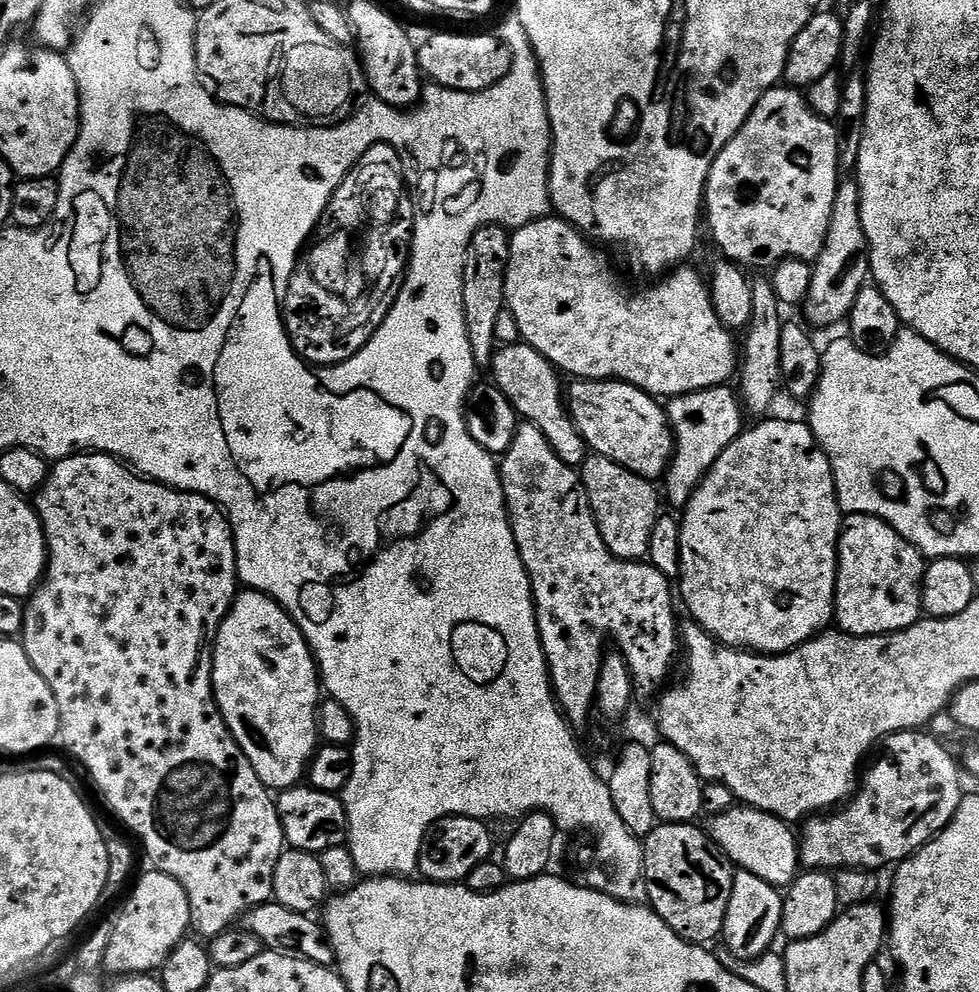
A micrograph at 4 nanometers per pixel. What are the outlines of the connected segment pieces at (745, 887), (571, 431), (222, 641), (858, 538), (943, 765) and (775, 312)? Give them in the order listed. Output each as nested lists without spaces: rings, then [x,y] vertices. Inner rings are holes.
[[[737,871],[733,875],[730,902],[727,903],[721,932],[725,949],[738,960],[752,960],[769,951],[780,932],[783,905],[783,895],[779,889],[748,871]]]
[[[526,343],[506,344],[493,356],[490,375],[493,376],[491,379],[496,387],[502,390],[502,394],[506,394],[517,413],[527,423],[538,426],[542,434],[546,434],[554,454],[558,454],[558,458],[562,458],[562,462],[566,462],[571,468],[579,469],[588,459],[590,449],[572,421],[562,384],[560,388],[562,376],[556,365]]]
[[[241,591],[220,623],[212,650],[212,695],[230,734],[269,790],[294,788],[305,779],[318,749],[322,681],[300,627],[266,594]]]
[[[849,515],[840,530],[840,545],[836,559],[836,614],[834,624],[851,636],[885,636],[888,632],[905,632],[922,618],[922,586],[926,557],[902,534],[876,516]]]
[[[909,730],[907,732],[895,732],[893,736],[889,736],[883,741],[884,757],[873,766],[872,769],[863,773],[862,779],[859,781],[858,787],[850,800],[843,806],[837,807],[835,810],[829,811],[827,814],[817,814],[803,821],[804,836],[799,837],[800,845],[800,862],[805,869],[808,870],[843,870],[846,868],[862,868],[865,870],[881,870],[887,864],[891,866],[899,865],[901,860],[907,860],[908,857],[918,852],[924,844],[927,844],[933,836],[936,836],[948,823],[954,818],[954,814],[958,810],[962,799],[962,791],[960,792],[960,774],[962,775],[961,765],[944,749],[944,744],[940,740],[935,740],[928,730]]]
[[[771,279],[751,281],[754,294],[754,310],[752,311],[752,323],[746,329],[744,344],[742,340],[742,359],[738,364],[738,392],[746,401],[746,408],[756,418],[763,417],[772,408],[776,400],[776,391],[781,391],[782,377],[780,375],[780,339],[782,338],[782,319],[780,311],[782,305],[774,294]]]

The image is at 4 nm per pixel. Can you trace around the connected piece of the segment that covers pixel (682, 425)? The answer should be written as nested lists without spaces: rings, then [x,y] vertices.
[[[728,386],[707,388],[701,392],[673,396],[667,401],[668,425],[672,428],[674,447],[672,461],[668,463],[667,473],[662,480],[662,492],[666,500],[668,495],[669,502],[677,510],[687,508],[706,473],[712,469],[714,462],[718,462],[722,450],[738,439],[746,427],[746,412],[741,397],[730,389]]]

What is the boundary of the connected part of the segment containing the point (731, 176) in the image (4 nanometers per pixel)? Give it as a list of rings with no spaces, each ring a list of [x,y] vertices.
[[[777,86],[772,88],[754,106],[752,113],[746,118],[746,122],[730,138],[730,142],[718,154],[714,166],[708,175],[708,185],[704,187],[703,207],[706,209],[706,228],[712,231],[712,236],[716,239],[716,244],[721,248],[723,255],[734,264],[739,264],[745,270],[751,268],[765,268],[771,270],[784,260],[806,260],[816,261],[822,254],[826,234],[830,230],[830,214],[834,210],[834,198],[836,188],[842,179],[838,166],[838,134],[833,121],[823,120],[808,105],[808,97],[803,91],[789,88],[787,86]]]

